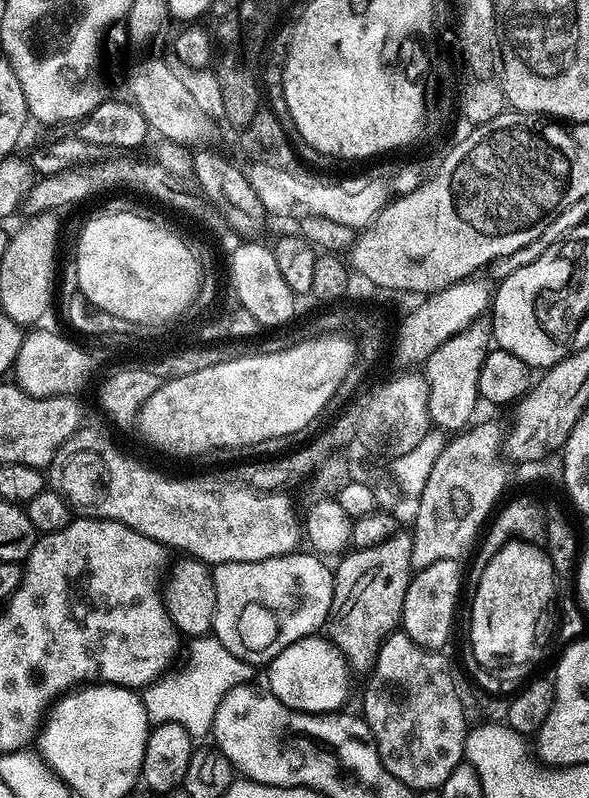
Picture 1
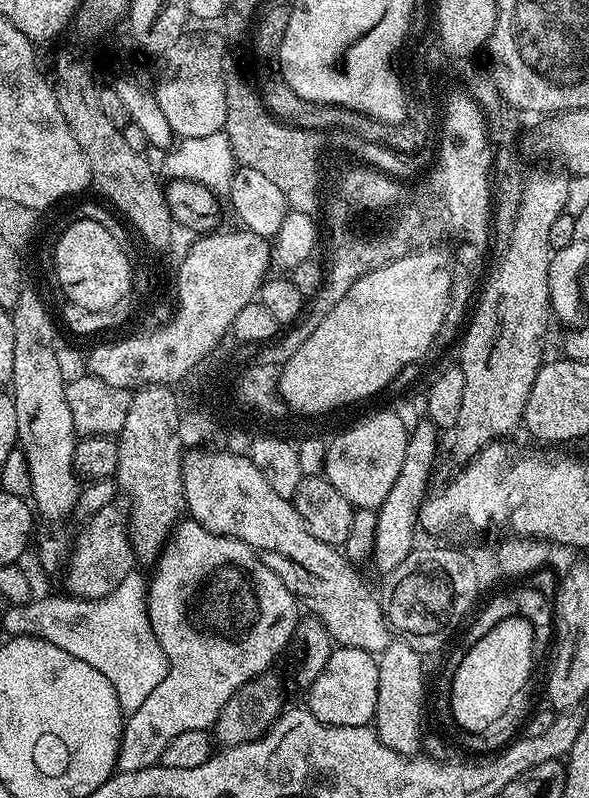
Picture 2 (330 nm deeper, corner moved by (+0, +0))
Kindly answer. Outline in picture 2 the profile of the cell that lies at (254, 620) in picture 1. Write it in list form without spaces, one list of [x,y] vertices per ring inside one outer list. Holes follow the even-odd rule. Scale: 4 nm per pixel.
[[[184,518],[179,521],[173,527],[169,537],[164,541],[164,547],[160,549],[155,561],[154,567],[156,569],[152,572],[152,577],[149,575],[147,577],[147,607],[148,607],[148,616],[150,626],[153,628],[154,637],[158,640],[158,645],[161,646],[162,650],[165,652],[165,656],[168,659],[168,669],[166,670],[166,676],[163,678],[162,682],[159,682],[158,686],[155,686],[154,690],[151,690],[150,694],[147,695],[145,702],[142,703],[142,706],[138,707],[138,710],[134,710],[132,715],[129,715],[124,722],[124,733],[122,734],[122,738],[120,739],[120,749],[118,750],[118,758],[116,759],[117,769],[121,772],[125,772],[126,770],[146,770],[146,766],[150,766],[151,764],[160,763],[160,755],[162,754],[162,750],[166,750],[166,746],[170,746],[170,742],[174,738],[178,738],[178,734],[182,734],[186,730],[208,730],[215,725],[216,719],[218,718],[218,714],[222,714],[222,706],[226,706],[226,702],[230,702],[230,698],[232,697],[232,693],[235,689],[241,688],[246,682],[250,682],[255,676],[267,673],[269,671],[268,668],[272,663],[275,662],[276,659],[280,656],[280,651],[283,650],[284,647],[287,646],[288,643],[293,643],[295,634],[296,634],[296,626],[298,621],[301,619],[302,613],[296,609],[296,600],[292,597],[292,592],[290,589],[284,585],[284,580],[279,576],[278,573],[275,572],[274,569],[271,568],[268,564],[263,564],[260,560],[261,557],[259,555],[254,554],[254,550],[246,543],[241,540],[235,540],[234,538],[230,538],[229,536],[219,536],[218,534],[214,534],[210,530],[206,530],[206,526],[202,526],[198,521],[191,518]]]

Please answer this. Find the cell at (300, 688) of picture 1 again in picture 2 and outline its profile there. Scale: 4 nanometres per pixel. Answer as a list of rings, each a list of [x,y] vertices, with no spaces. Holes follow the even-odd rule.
[[[337,647],[330,654],[322,674],[307,689],[306,707],[322,723],[330,726],[362,726],[373,723],[378,706],[377,657],[366,650]]]

